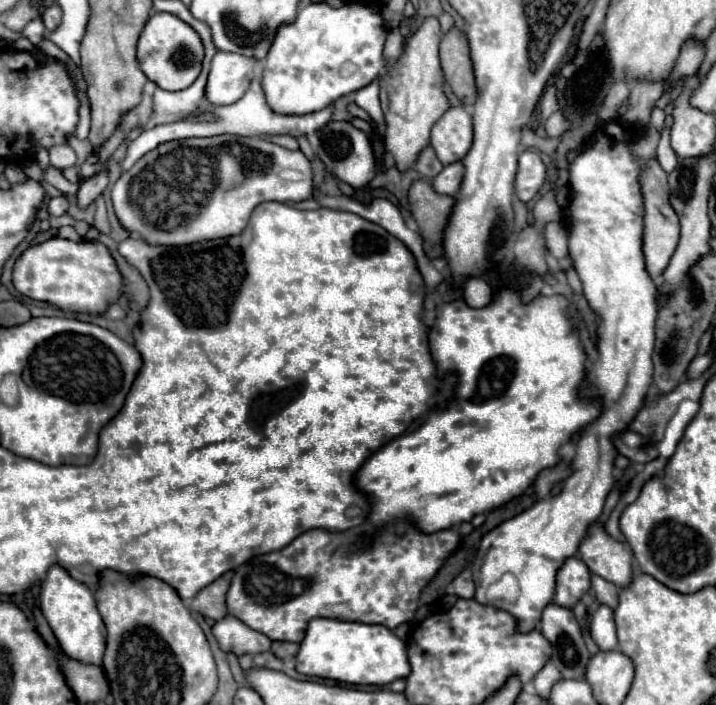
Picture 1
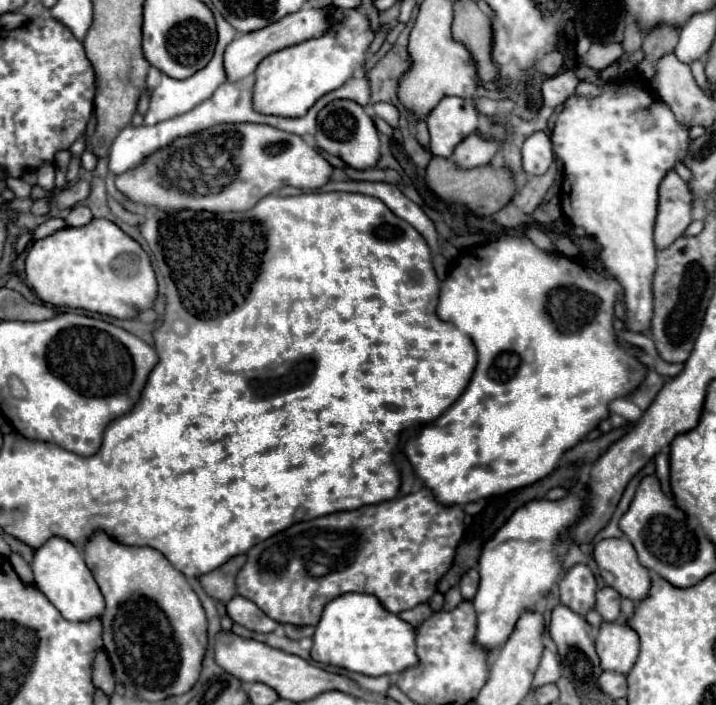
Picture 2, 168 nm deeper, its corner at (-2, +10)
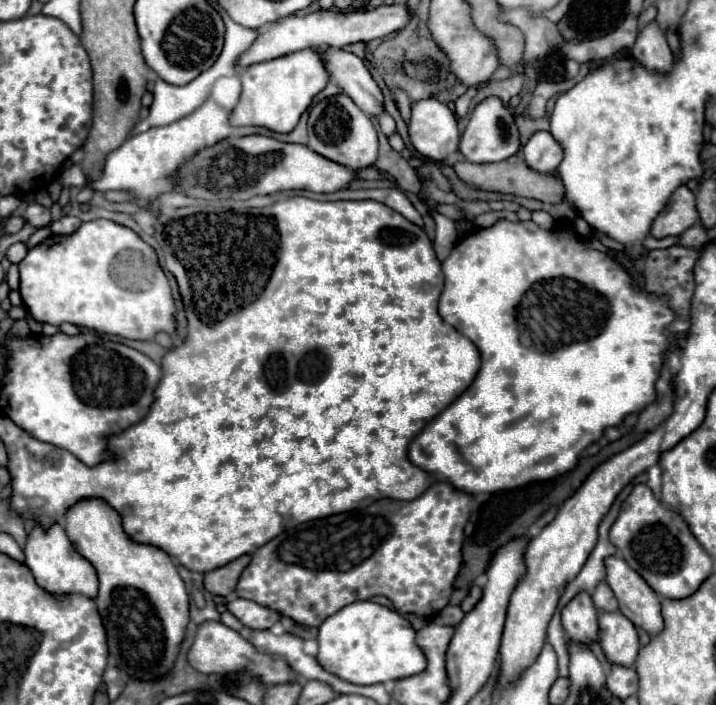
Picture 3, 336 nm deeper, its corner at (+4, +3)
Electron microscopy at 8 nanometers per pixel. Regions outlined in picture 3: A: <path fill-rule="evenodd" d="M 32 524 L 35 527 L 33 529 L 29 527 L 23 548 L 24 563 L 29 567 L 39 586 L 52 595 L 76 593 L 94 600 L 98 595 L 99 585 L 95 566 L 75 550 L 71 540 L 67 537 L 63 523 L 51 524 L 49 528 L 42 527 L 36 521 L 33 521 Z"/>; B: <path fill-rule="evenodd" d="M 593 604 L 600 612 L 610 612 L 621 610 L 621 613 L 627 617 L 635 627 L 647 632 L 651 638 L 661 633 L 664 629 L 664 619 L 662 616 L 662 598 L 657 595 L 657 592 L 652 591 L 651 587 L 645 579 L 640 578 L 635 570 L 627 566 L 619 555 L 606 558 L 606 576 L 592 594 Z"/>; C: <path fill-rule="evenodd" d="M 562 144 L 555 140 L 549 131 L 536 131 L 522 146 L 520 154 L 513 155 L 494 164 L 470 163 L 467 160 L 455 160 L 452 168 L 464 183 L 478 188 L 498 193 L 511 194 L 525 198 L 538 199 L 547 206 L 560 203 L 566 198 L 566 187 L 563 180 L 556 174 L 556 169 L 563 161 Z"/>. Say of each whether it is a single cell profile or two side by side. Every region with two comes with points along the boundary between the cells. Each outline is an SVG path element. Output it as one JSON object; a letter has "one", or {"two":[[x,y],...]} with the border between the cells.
{"A":"one","B":{"two":[[605,580],[616,598],[618,609]]},"C":{"two":[[520,153],[521,157],[535,170],[555,172]]}}

